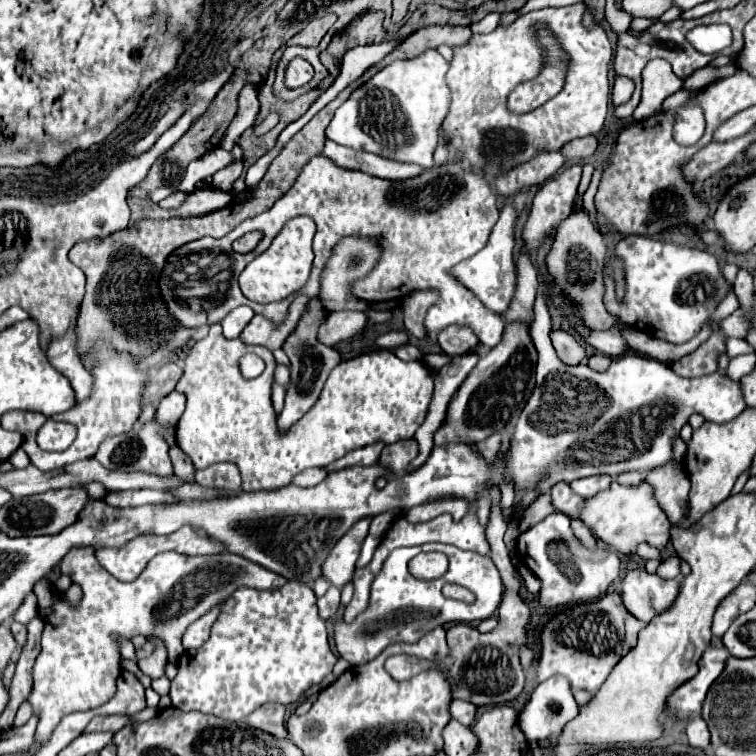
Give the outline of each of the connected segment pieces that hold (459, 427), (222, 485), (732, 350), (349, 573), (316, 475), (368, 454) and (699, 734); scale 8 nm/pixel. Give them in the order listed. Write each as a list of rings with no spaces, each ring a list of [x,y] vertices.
[[[523,321],[507,323],[501,343],[479,359],[477,367],[469,373],[469,377],[453,395],[447,409],[447,425],[435,432],[434,445],[443,445],[451,441],[467,441],[473,445],[477,441],[487,439],[493,433],[501,433],[509,421],[515,421],[519,417],[535,389],[537,349],[533,345],[529,329],[531,325]]]
[[[215,463],[207,469],[195,471],[193,479],[195,483],[205,487],[217,487],[217,489],[229,489],[229,491],[241,489],[241,473],[239,473],[239,467],[235,467],[233,463]]]
[[[729,337],[725,339],[725,353],[727,357],[737,357],[741,353],[753,353],[753,347],[745,341],[745,339],[737,339],[737,337]]]
[[[359,519],[331,549],[329,557],[323,563],[323,577],[331,581],[333,587],[343,589],[351,579],[353,579],[353,571],[355,571],[355,563],[357,563],[357,555],[361,549],[363,539],[367,537],[367,529],[369,529],[371,519]]]
[[[305,469],[301,473],[297,473],[291,481],[291,485],[297,485],[297,487],[313,487],[317,483],[321,483],[323,479],[327,477],[327,471],[325,469]]]
[[[375,443],[375,447],[361,447],[355,449],[351,453],[347,453],[343,459],[331,463],[331,467],[327,467],[327,471],[339,471],[343,467],[353,467],[353,465],[375,465],[379,461],[379,455],[383,451],[383,443]]]
[[[703,717],[691,719],[691,723],[687,725],[687,737],[689,737],[691,747],[701,747],[701,749],[709,747],[709,729]]]

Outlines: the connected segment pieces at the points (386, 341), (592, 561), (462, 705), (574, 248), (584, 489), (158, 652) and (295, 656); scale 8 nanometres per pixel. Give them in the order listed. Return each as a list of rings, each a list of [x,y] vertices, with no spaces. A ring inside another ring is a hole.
[[[390,331],[379,336],[375,343],[381,349],[394,349],[407,343],[408,340],[408,335],[404,331]]]
[[[555,511],[545,521],[519,535],[519,561],[541,579],[539,601],[547,609],[571,603],[585,603],[603,595],[619,577],[621,561],[613,549],[587,549],[571,531],[569,517]]]
[[[453,699],[451,705],[449,705],[449,713],[451,713],[451,719],[463,723],[463,725],[471,725],[473,719],[475,719],[475,711],[477,707],[467,703],[467,701],[459,701],[459,699]]]
[[[577,211],[569,219],[565,219],[555,235],[555,243],[547,255],[547,269],[555,277],[561,291],[565,291],[579,307],[583,321],[591,329],[609,329],[617,319],[611,319],[607,311],[603,311],[603,267],[605,267],[605,241],[599,229],[589,221],[589,215]],[[587,247],[593,247],[593,259],[587,261]],[[593,267],[593,269],[591,269]]]
[[[597,475],[597,477],[585,477],[579,481],[570,483],[575,493],[583,499],[591,499],[595,497],[599,491],[605,491],[611,485],[611,477],[609,475]]]
[[[153,639],[153,641],[155,641],[155,655],[137,661],[139,669],[141,669],[145,675],[149,675],[151,679],[161,677],[161,675],[163,675],[163,669],[165,669],[165,663],[167,663],[167,651],[165,651],[163,643],[159,643],[159,639]]]
[[[291,581],[275,591],[241,587],[225,601],[217,623],[213,623],[209,641],[179,657],[179,673],[171,681],[169,697],[173,707],[181,711],[201,711],[227,721],[243,721],[265,703],[293,703],[305,689],[329,675],[335,663],[337,657],[329,649],[327,627],[317,613],[317,597],[309,585]]]

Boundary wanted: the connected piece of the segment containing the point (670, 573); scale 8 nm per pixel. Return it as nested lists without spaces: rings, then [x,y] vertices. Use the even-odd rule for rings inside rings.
[[[669,557],[667,561],[663,561],[657,569],[657,575],[663,579],[679,579],[681,571],[679,571],[679,557]]]

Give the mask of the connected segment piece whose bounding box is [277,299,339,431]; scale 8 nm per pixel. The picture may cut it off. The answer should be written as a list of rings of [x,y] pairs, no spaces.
[[[311,299],[307,303],[307,309],[301,315],[297,327],[293,329],[293,333],[283,343],[283,351],[289,357],[289,363],[291,363],[291,381],[289,381],[289,387],[287,387],[285,407],[283,407],[283,411],[279,415],[279,421],[277,421],[281,431],[289,429],[295,421],[299,421],[315,405],[315,401],[321,395],[321,389],[323,389],[323,385],[329,377],[329,371],[333,371],[333,367],[339,363],[339,353],[333,347],[327,347],[317,339],[317,331],[321,327],[321,323],[325,321],[325,317],[327,317],[327,311],[321,305],[321,301]]]

